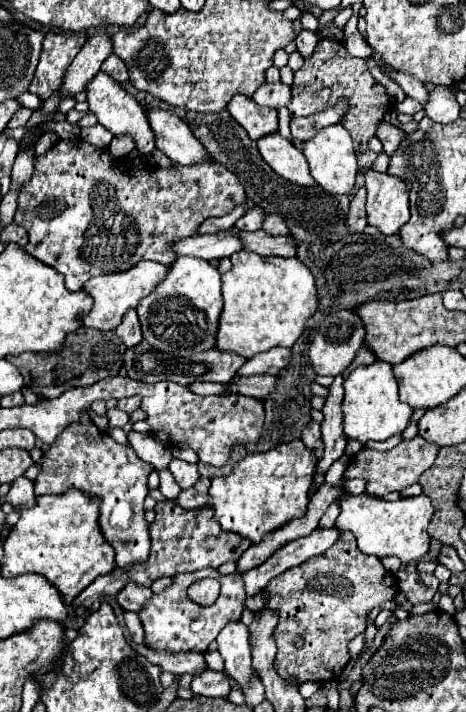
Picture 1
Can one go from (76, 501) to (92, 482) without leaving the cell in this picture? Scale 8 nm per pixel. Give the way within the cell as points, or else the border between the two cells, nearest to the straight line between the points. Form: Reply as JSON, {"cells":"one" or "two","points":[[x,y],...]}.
{"cells":"two","points":[[37,497],[63,495],[65,492],[74,489],[82,490],[84,493],[98,497],[100,499],[99,526],[105,540],[115,549],[116,567]]}

